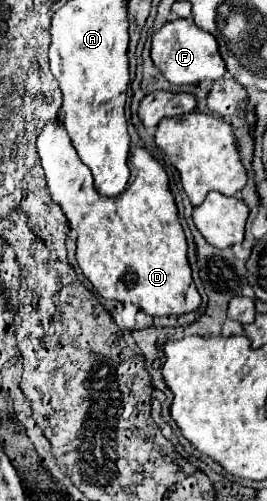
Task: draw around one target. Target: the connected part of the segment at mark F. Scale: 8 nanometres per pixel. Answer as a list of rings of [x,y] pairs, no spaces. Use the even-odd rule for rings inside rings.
[[[177,18],[165,22],[155,34],[151,42],[151,58],[157,70],[165,76],[167,82],[181,84],[197,84],[201,80],[219,80],[225,74],[225,62],[217,50],[217,40],[195,26],[191,18]]]

